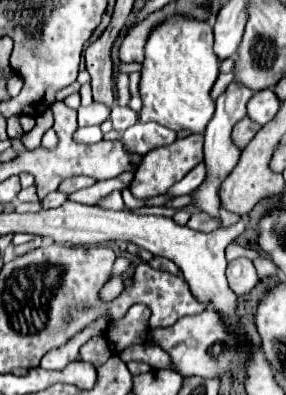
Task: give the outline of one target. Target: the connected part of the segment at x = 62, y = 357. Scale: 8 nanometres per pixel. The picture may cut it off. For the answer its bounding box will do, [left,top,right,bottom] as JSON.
[40,324,104,370]

